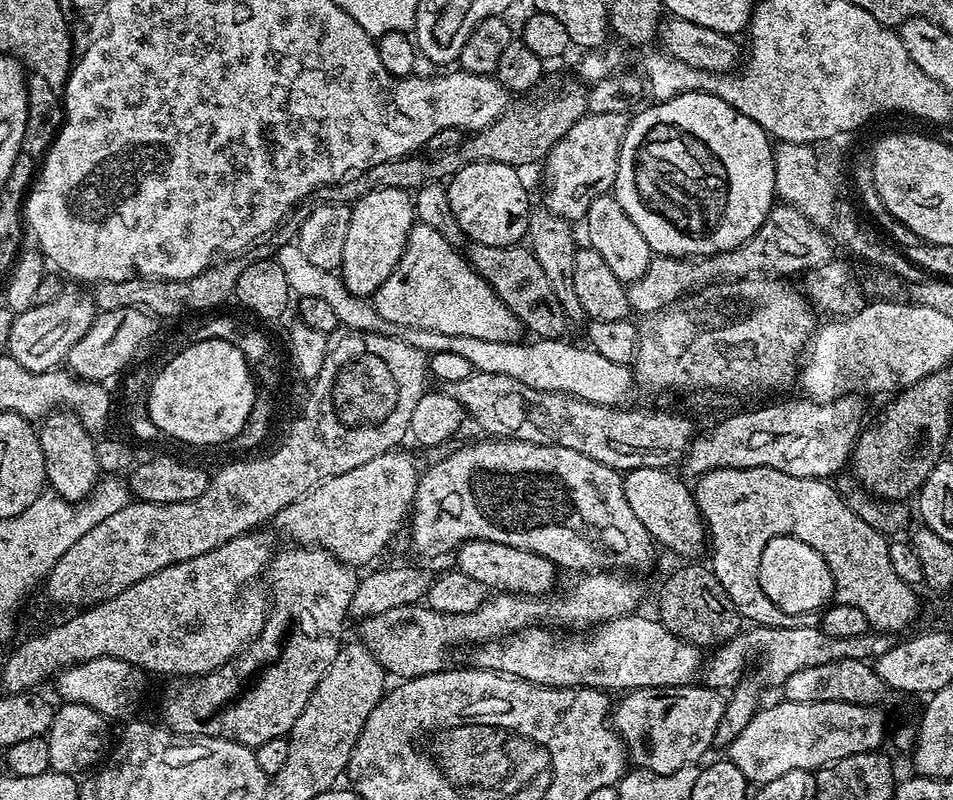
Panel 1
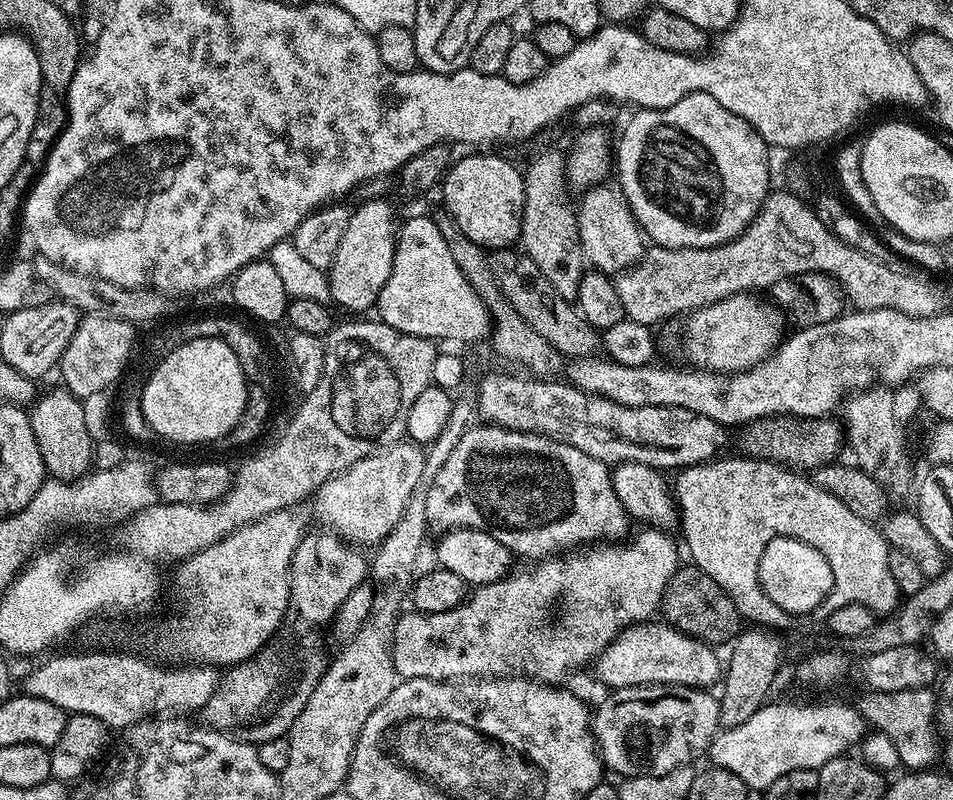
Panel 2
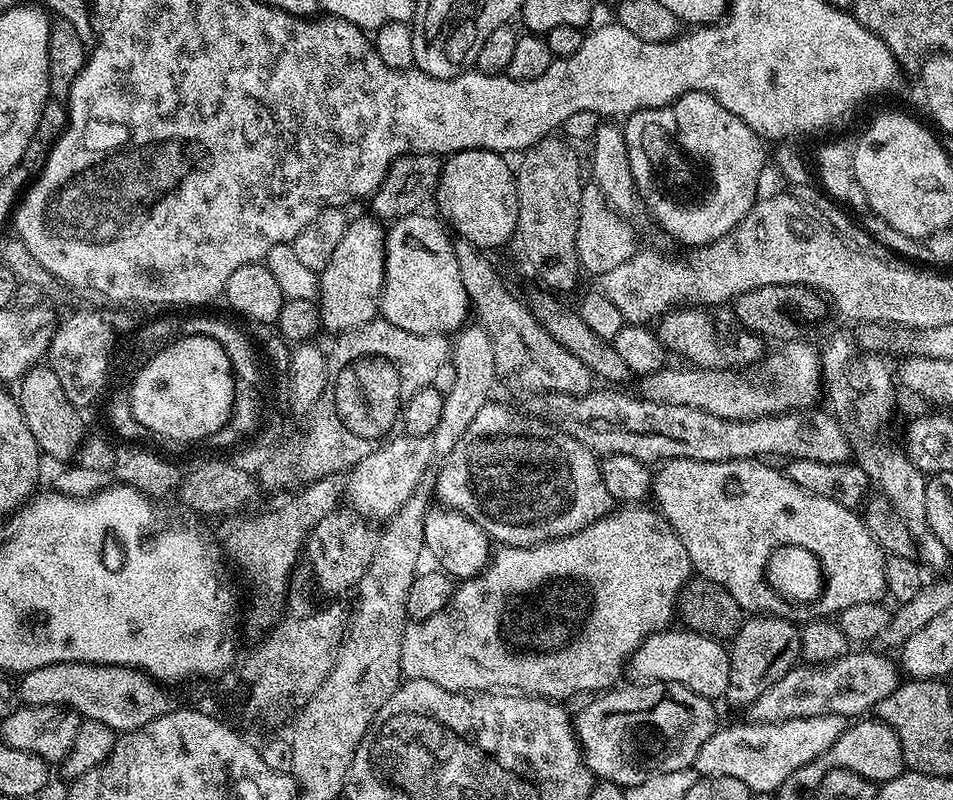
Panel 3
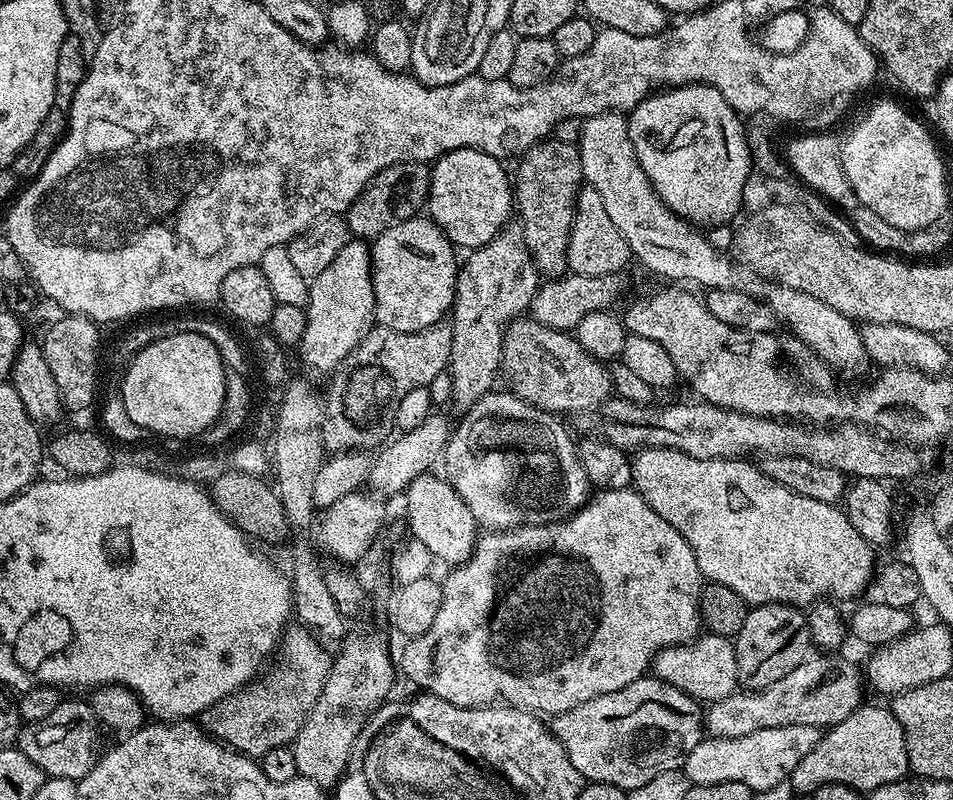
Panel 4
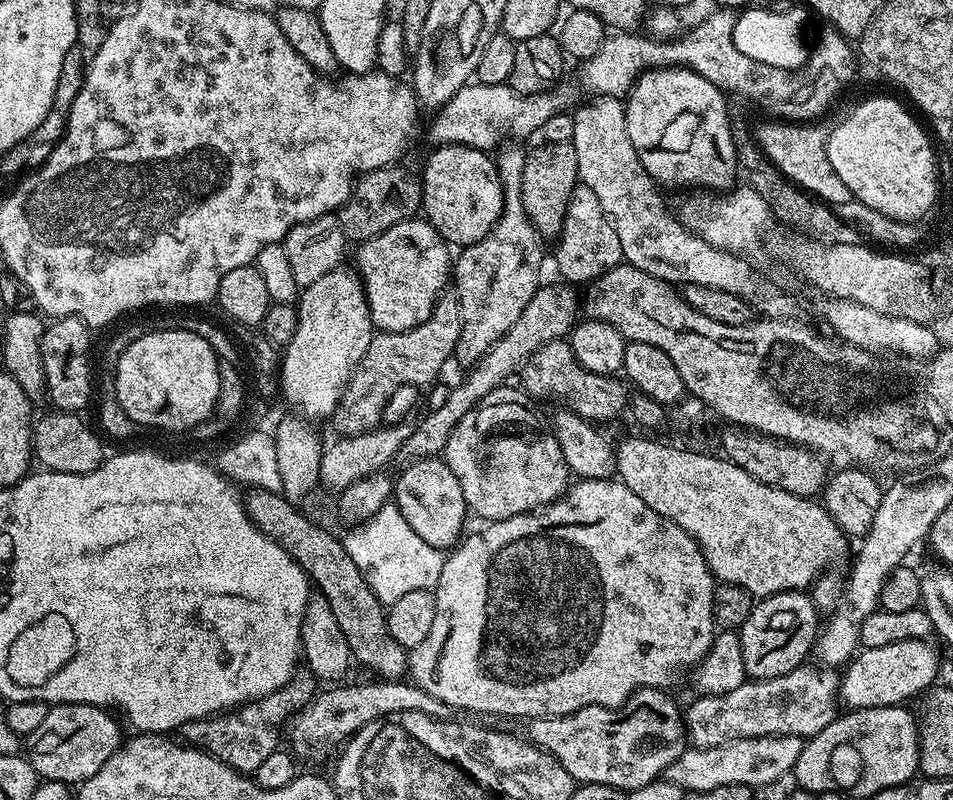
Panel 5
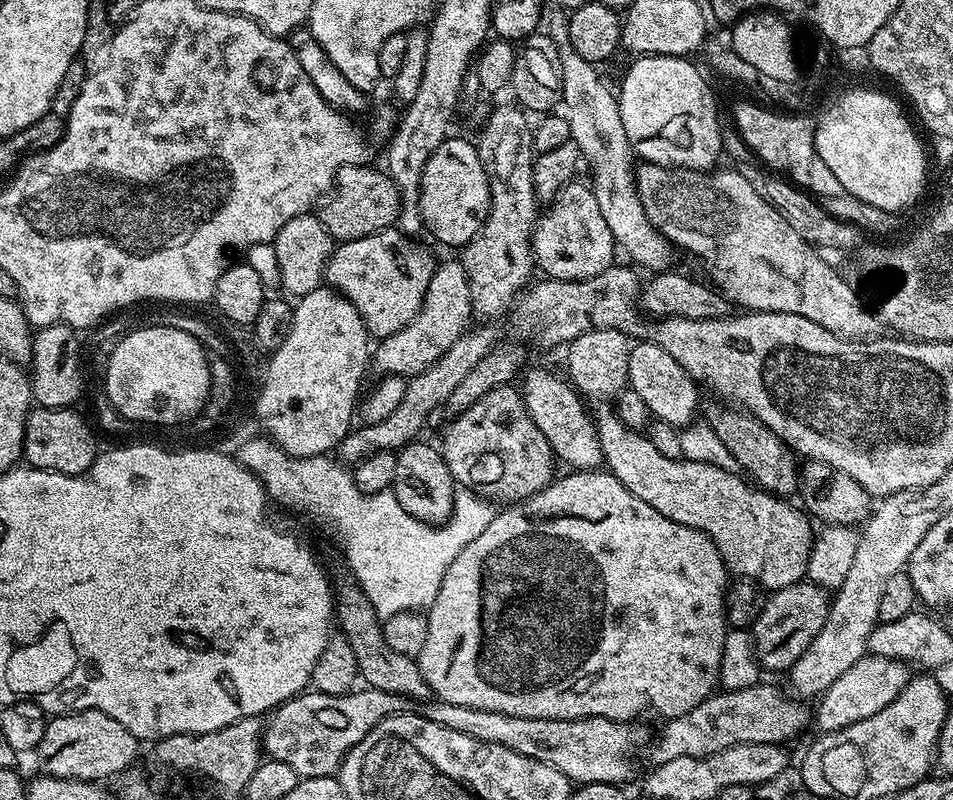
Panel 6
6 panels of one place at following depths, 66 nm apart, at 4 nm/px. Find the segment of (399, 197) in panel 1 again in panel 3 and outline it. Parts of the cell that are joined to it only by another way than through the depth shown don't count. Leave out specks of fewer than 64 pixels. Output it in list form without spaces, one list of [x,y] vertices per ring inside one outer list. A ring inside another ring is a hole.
[[[365,214],[361,220],[349,219],[346,234],[342,234],[330,262],[318,273],[320,322],[325,333],[353,332],[377,319],[384,289],[385,239],[385,225],[371,215]]]

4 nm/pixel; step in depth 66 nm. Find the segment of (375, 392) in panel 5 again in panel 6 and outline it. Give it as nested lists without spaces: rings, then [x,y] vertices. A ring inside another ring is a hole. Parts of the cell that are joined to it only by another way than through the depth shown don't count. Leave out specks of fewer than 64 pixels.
[[[459,259],[444,260],[441,264],[439,261],[432,269],[430,286],[424,295],[424,305],[405,328],[383,337],[377,343],[380,344],[377,348],[375,345],[370,356],[371,367],[373,369],[376,367],[381,377],[417,376],[435,360],[442,358],[442,354],[446,354],[446,350],[450,350],[454,342],[458,342],[458,338],[463,336],[469,325],[473,323],[471,320],[474,320],[474,313],[470,302],[468,271],[464,269]]]

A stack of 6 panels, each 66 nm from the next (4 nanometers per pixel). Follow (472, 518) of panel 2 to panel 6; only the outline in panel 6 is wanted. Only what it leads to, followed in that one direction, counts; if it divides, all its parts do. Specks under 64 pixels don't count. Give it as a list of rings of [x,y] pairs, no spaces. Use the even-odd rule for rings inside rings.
[[[515,387],[490,390],[447,422],[442,451],[452,479],[461,489],[471,490],[493,502],[519,502],[541,492],[554,479],[554,457],[546,434],[534,426]]]

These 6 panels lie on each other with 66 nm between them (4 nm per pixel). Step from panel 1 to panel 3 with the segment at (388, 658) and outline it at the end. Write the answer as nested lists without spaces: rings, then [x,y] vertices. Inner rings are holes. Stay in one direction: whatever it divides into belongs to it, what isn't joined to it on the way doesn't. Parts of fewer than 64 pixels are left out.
[[[632,502],[627,506],[617,507],[615,510],[603,516],[600,520],[596,520],[590,526],[586,526],[582,530],[578,530],[570,534],[569,536],[559,536],[553,540],[547,540],[541,544],[531,544],[529,548],[510,548],[507,546],[500,546],[491,553],[488,566],[484,571],[478,573],[477,576],[472,576],[468,580],[461,580],[455,585],[451,598],[448,599],[448,605],[442,610],[438,610],[438,614],[434,614],[430,618],[425,620],[418,620],[409,623],[404,629],[404,633],[401,636],[401,670],[402,673],[409,680],[425,680],[426,682],[434,682],[434,686],[442,686],[442,690],[447,692],[458,692],[461,694],[488,694],[493,690],[503,690],[508,694],[523,694],[526,696],[538,696],[542,700],[554,700],[557,702],[568,702],[571,696],[580,696],[583,692],[587,694],[599,694],[615,685],[616,680],[620,676],[620,671],[625,671],[629,657],[633,656],[638,650],[638,646],[648,636],[652,636],[656,632],[665,631],[669,627],[668,624],[678,612],[678,601],[680,598],[680,589],[693,579],[694,573],[692,570],[692,563],[690,562],[690,554],[686,554],[686,546],[682,546],[682,538],[678,538],[678,534],[674,534],[674,530],[670,526],[670,522],[665,516],[661,516],[659,511],[655,507],[649,506],[649,508],[643,508],[645,505],[640,502]]]

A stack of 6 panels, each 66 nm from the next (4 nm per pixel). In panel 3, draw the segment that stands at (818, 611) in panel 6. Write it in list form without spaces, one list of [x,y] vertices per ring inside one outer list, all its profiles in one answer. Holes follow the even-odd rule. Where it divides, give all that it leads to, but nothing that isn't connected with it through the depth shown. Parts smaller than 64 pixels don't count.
[[[752,616],[745,619],[728,646],[730,658],[730,680],[724,691],[726,700],[737,704],[740,710],[747,709],[774,682],[795,667],[800,653],[800,636],[797,627],[788,620],[776,616]]]

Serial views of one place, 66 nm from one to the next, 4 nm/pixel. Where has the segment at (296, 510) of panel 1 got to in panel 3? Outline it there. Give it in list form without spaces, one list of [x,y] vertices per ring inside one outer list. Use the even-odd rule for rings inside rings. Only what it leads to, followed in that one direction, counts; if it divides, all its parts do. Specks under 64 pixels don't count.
[[[396,434],[387,442],[381,444],[378,450],[374,450],[366,458],[362,458],[362,462],[358,462],[347,473],[346,479],[342,484],[342,496],[348,504],[347,507],[363,516],[369,522],[384,522],[392,516],[396,510],[410,497],[411,491],[417,485],[418,478],[422,472],[430,465],[433,465],[434,455],[432,453],[431,435],[429,436],[405,436]]]

